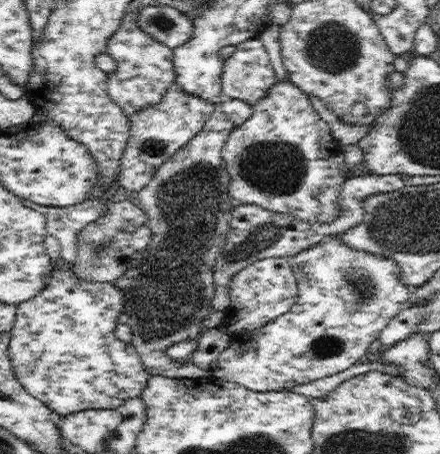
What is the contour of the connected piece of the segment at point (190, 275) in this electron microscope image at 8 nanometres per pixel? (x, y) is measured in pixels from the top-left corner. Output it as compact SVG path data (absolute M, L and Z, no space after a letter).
M217 103L201 131L162 163L152 180L138 191L139 203L148 215L152 227L152 238L149 245L134 259L133 265L116 279L113 285L122 291L125 299L124 313L130 317L128 324L132 331L130 343L139 352L144 368L151 376L201 379L208 374L193 364L191 358L178 363L168 357L166 351L173 343L199 338L201 324L214 310L214 263L216 255L226 242L232 216L232 203L228 192L230 179L221 152L234 128L234 123L225 115L222 104Z

